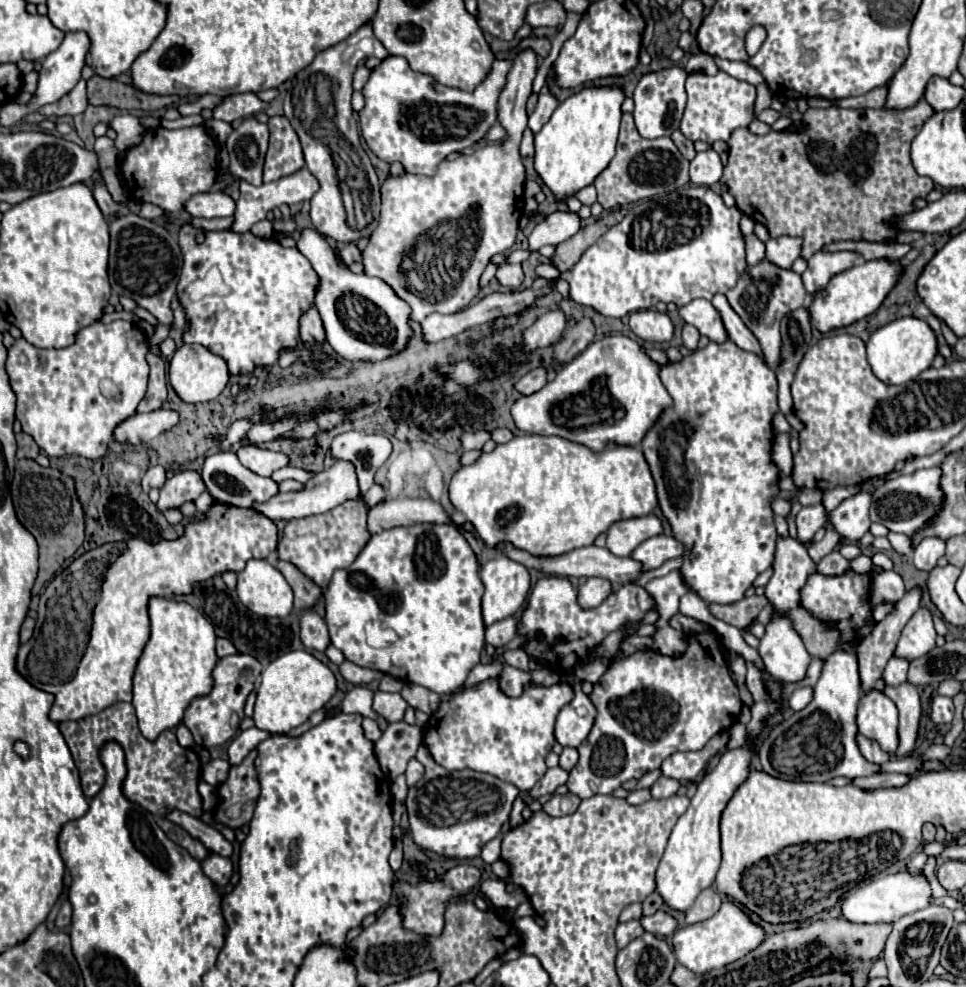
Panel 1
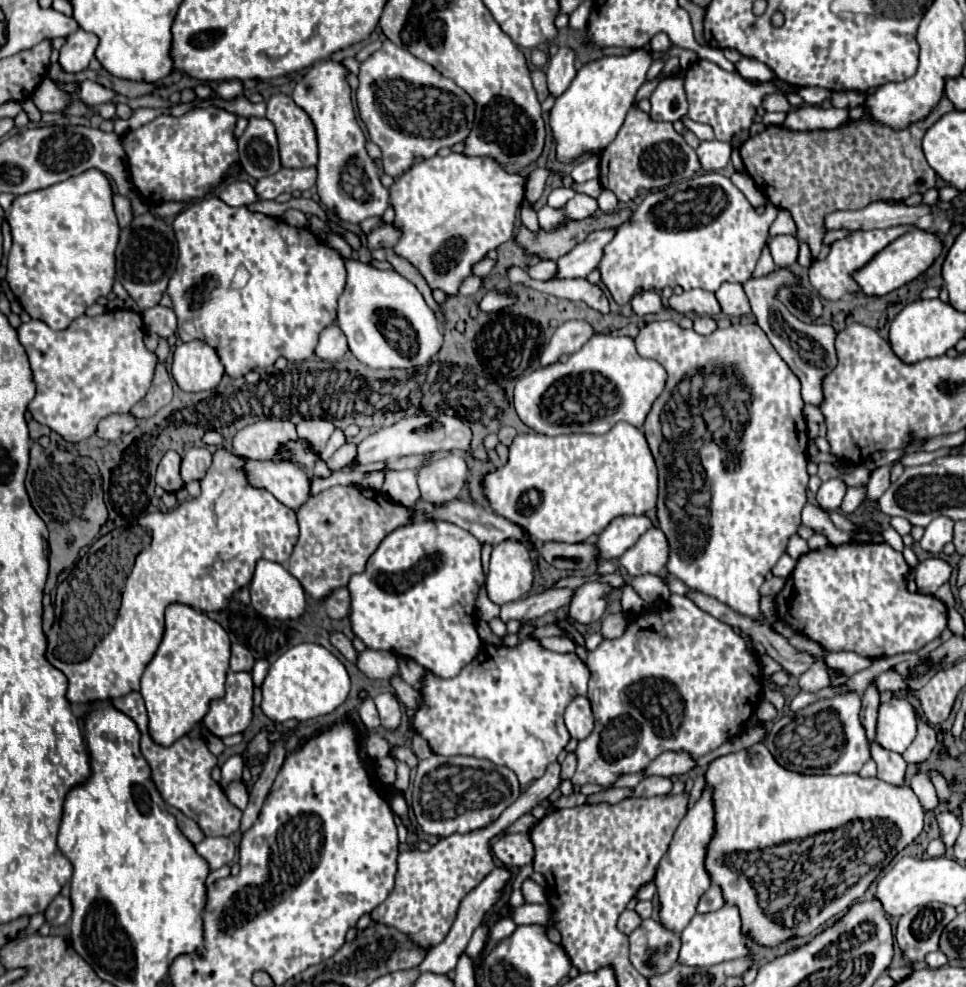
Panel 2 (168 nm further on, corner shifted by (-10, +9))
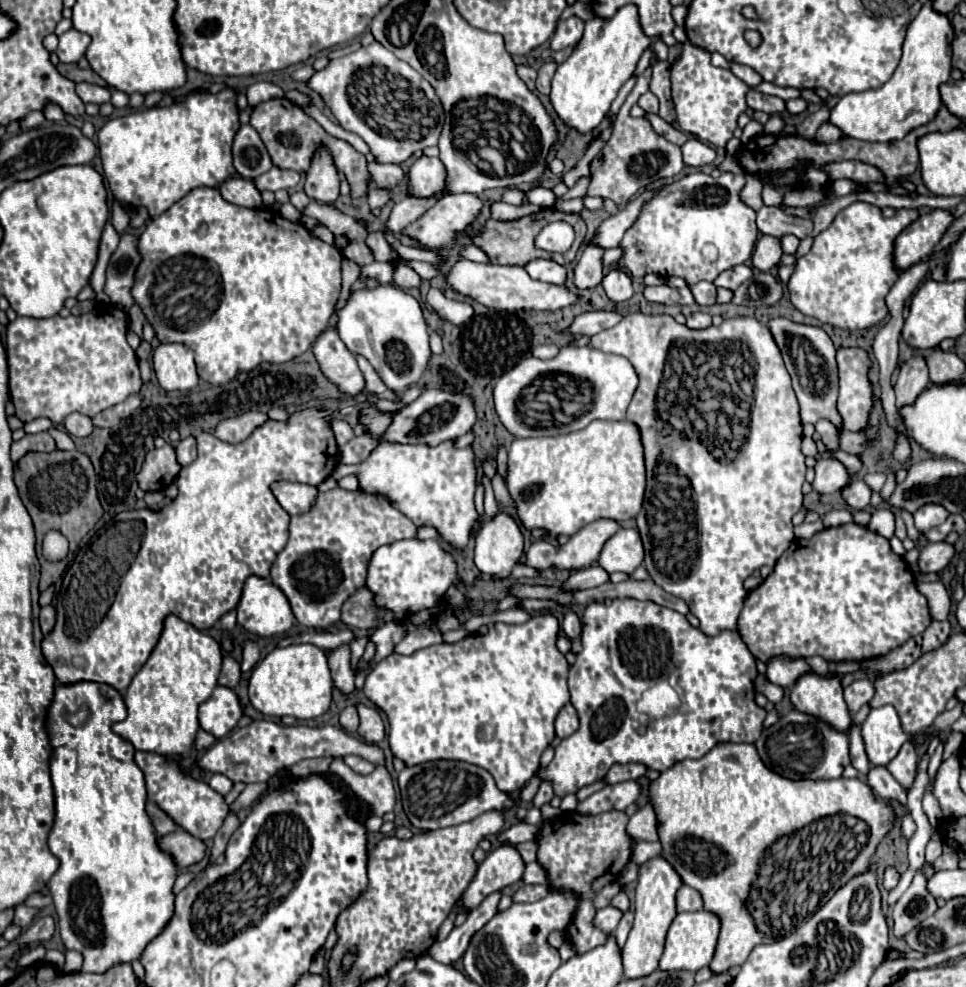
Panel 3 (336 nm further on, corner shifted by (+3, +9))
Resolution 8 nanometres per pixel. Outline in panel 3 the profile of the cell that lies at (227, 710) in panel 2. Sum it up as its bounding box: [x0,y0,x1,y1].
[199,686,243,738]

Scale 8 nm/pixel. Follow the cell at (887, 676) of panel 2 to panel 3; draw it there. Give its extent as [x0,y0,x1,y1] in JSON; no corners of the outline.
[845,680,873,714]

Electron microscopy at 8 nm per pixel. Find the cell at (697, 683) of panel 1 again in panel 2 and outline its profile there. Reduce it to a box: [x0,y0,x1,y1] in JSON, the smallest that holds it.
[572,594,762,786]

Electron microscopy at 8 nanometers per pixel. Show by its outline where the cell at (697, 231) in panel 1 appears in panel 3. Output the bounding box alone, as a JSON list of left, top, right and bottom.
[617,172,759,286]

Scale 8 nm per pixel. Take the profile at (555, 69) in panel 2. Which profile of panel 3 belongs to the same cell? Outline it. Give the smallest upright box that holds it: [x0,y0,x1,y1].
[551,16,585,52]

